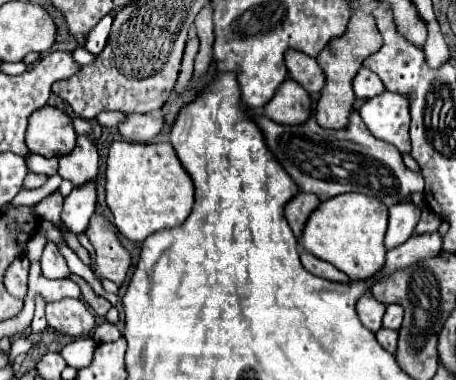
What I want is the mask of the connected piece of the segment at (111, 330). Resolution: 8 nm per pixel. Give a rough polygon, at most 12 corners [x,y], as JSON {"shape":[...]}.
{"shape":[[102,322],[94,328],[96,342],[120,338],[118,326]]}

